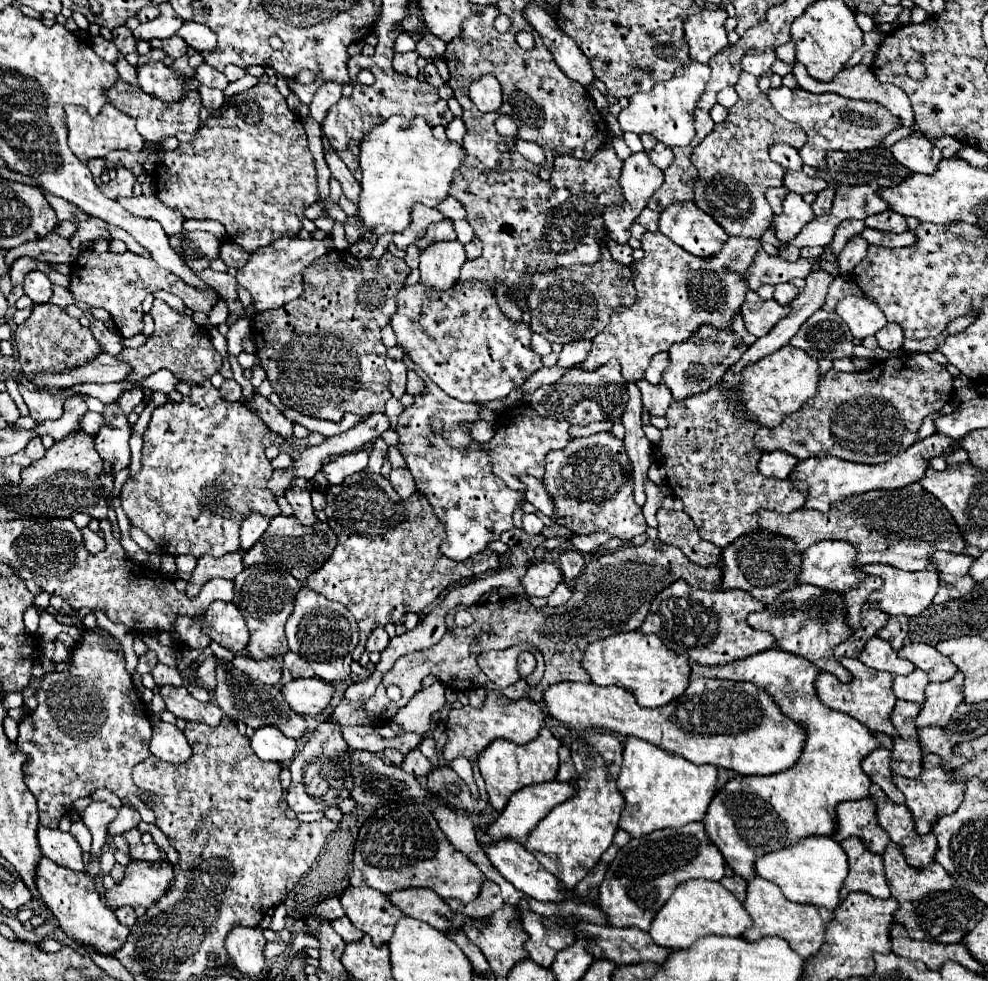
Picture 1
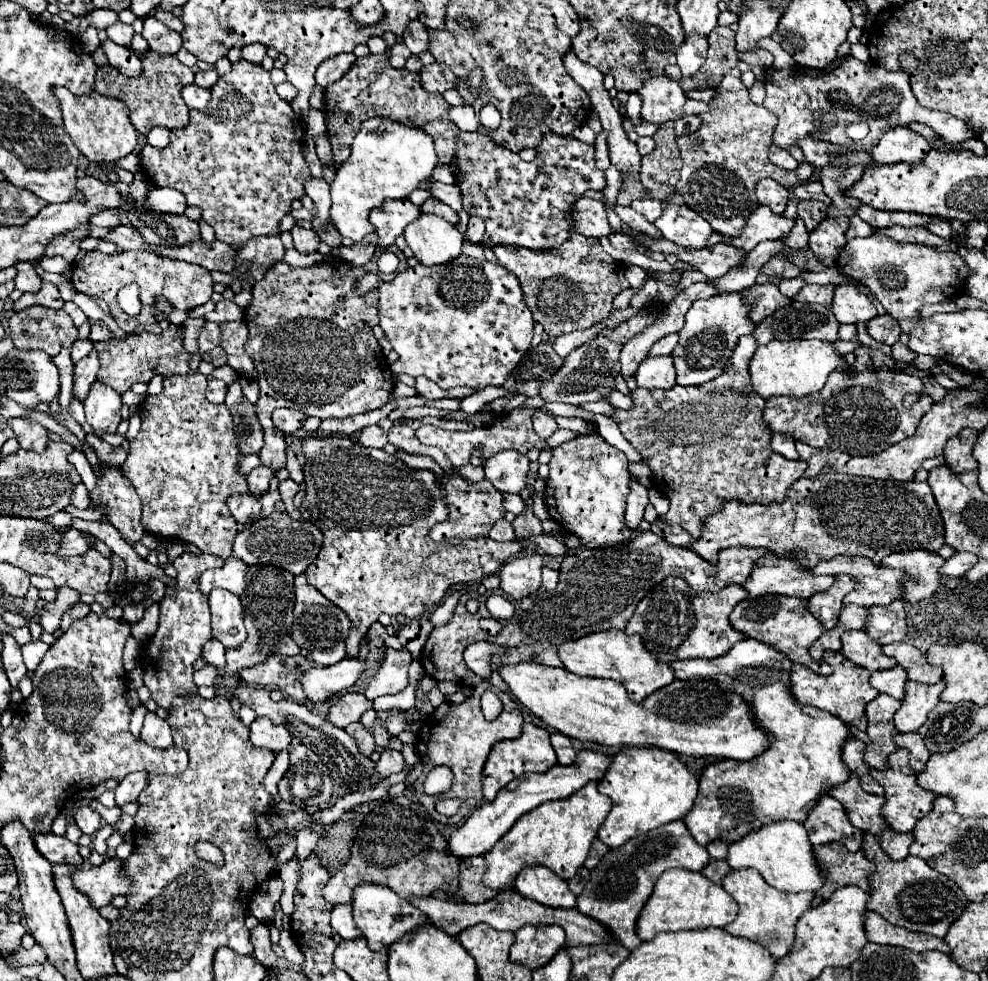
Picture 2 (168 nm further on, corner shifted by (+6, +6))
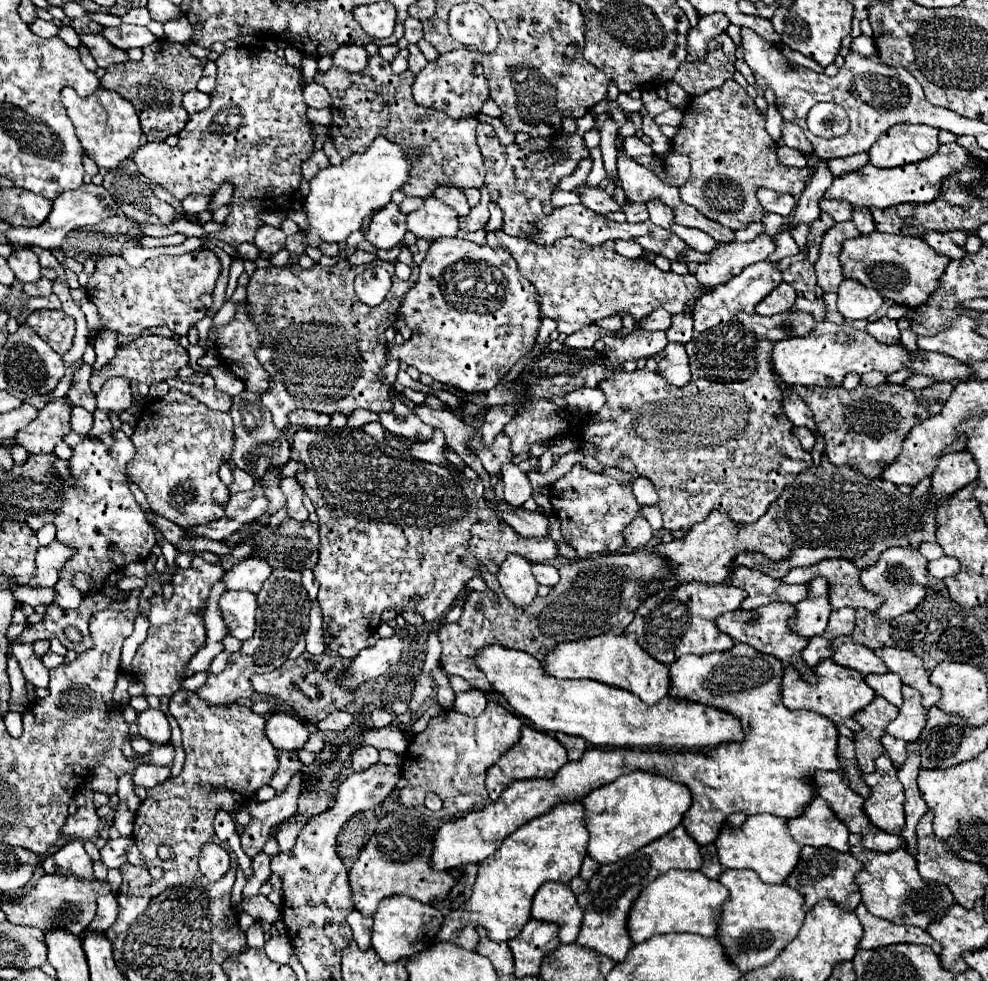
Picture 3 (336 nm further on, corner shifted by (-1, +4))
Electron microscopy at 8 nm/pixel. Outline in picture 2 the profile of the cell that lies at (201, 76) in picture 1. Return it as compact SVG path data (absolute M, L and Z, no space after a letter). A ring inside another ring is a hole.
M209 69L209 71L199 71L197 75L195 75L195 85L199 85L199 87L213 87L215 83L217 83L217 79L219 79L219 75L217 75L217 71L215 69Z

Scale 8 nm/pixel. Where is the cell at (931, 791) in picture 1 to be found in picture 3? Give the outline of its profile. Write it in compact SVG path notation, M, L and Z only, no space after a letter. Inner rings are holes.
M886 755L876 757L876 771L864 775L864 783L870 787L870 797L864 801L864 813L880 831L898 835L904 825L904 791L896 777L896 769Z

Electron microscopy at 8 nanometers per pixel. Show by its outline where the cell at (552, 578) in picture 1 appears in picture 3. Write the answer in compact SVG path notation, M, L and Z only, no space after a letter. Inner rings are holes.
M508 555L500 565L498 565L498 583L504 593L504 597L516 605L516 607L526 607L534 597L538 583L532 575L532 565L524 557L518 555Z

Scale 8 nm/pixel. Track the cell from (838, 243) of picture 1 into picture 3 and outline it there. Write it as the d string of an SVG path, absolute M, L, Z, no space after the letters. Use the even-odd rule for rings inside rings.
M852 221L846 223L836 223L832 229L828 229L828 233L824 235L822 241L822 249L820 249L820 259L816 261L814 269L816 269L816 277L818 277L818 285L824 293L836 293L840 281L844 279L840 273L840 263L838 263L838 253L840 253L840 245L850 239L850 237L858 237L860 231L856 229L856 225Z

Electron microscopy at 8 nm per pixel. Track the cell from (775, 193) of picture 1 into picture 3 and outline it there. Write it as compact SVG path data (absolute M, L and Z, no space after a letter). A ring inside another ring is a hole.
M758 189L758 201L768 213L778 213L782 217L790 217L792 209L796 207L796 199L788 193L776 193L772 189Z

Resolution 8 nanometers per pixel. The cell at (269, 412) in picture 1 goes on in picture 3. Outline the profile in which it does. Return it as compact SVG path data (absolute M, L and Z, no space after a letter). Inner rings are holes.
M292 411L288 415L292 427L300 429L324 429L330 425L330 415L326 413L316 413L316 411Z

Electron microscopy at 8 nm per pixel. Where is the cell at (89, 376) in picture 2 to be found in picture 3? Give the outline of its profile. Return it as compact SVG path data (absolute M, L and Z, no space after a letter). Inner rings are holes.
M102 329L94 339L94 349L96 349L94 369L100 369L114 357L114 353L118 349L118 333Z

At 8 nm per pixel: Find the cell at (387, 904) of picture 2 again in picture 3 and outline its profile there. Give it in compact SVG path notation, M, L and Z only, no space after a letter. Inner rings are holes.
M396 895L390 899L384 899L380 903L380 909L374 915L374 929L372 929L372 947L380 955L382 961L400 961L406 957L412 957L424 949L428 949L434 943L434 937L442 925L442 913L432 907L424 905L412 897Z

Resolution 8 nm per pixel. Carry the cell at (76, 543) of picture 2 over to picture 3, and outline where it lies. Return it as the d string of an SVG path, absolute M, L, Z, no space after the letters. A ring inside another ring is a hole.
M56 541L48 547L40 547L36 553L36 575L28 581L28 587L54 587L64 565L62 561L68 559L68 555L70 549L64 549L64 545L56 545Z

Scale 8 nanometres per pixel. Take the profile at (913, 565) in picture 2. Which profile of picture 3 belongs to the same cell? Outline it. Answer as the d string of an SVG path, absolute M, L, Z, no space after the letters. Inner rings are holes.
M890 547L878 557L874 565L860 569L860 583L864 585L864 589L882 597L882 605L876 609L878 619L894 619L902 613L916 609L916 605L926 597L926 563L928 559L914 547Z

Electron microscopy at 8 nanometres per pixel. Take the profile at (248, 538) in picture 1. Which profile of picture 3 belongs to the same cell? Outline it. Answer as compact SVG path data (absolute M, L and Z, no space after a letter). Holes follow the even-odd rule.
M234 469L232 475L234 475L234 483L230 485L230 491L250 491L254 487L254 479L248 473Z

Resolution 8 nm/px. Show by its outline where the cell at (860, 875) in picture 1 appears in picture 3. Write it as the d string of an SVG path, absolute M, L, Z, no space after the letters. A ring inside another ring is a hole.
M802 847L798 865L794 867L794 871L788 875L784 883L804 895L804 905L802 905L804 911L812 909L822 899L830 899L842 909L854 911L854 907L860 903L860 891L856 889L856 883L854 883L854 877L858 871L860 871L860 861L856 861L850 853L840 853L830 847L820 847L820 849Z

